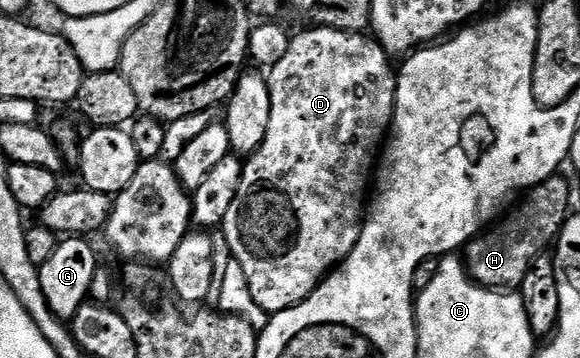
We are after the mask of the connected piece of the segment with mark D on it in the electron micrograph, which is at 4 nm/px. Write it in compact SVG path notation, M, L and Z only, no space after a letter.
M309 27L306 30L306 33L301 33L298 37L296 34L290 40L287 55L283 55L283 59L279 59L279 63L275 63L273 68L268 70L271 120L267 122L267 135L261 146L244 162L239 191L235 195L235 203L231 203L231 211L227 211L227 219L223 226L225 241L233 252L230 253L232 260L237 261L239 267L243 267L243 275L247 275L249 300L256 308L258 305L265 315L282 313L306 301L316 291L318 285L347 259L347 255L351 255L351 251L359 243L363 218L367 213L367 198L370 196L371 182L375 177L375 166L383 149L383 142L390 132L393 108L397 102L397 73L389 66L391 64L389 54L376 39L361 33L345 33L341 29Z

